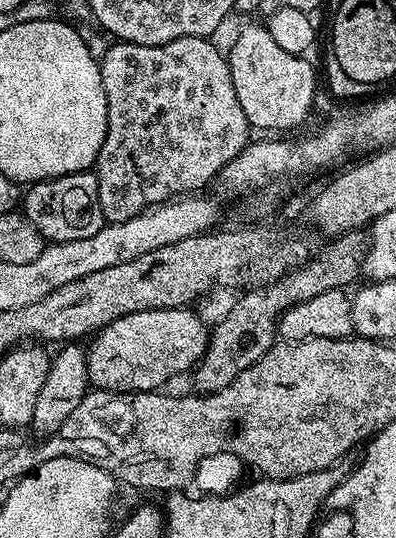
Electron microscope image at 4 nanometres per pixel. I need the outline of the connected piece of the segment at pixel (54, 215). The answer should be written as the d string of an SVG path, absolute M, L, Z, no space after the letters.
M91 170L31 184L22 195L22 214L48 243L82 241L82 237L94 237L106 225L98 201L98 181Z

